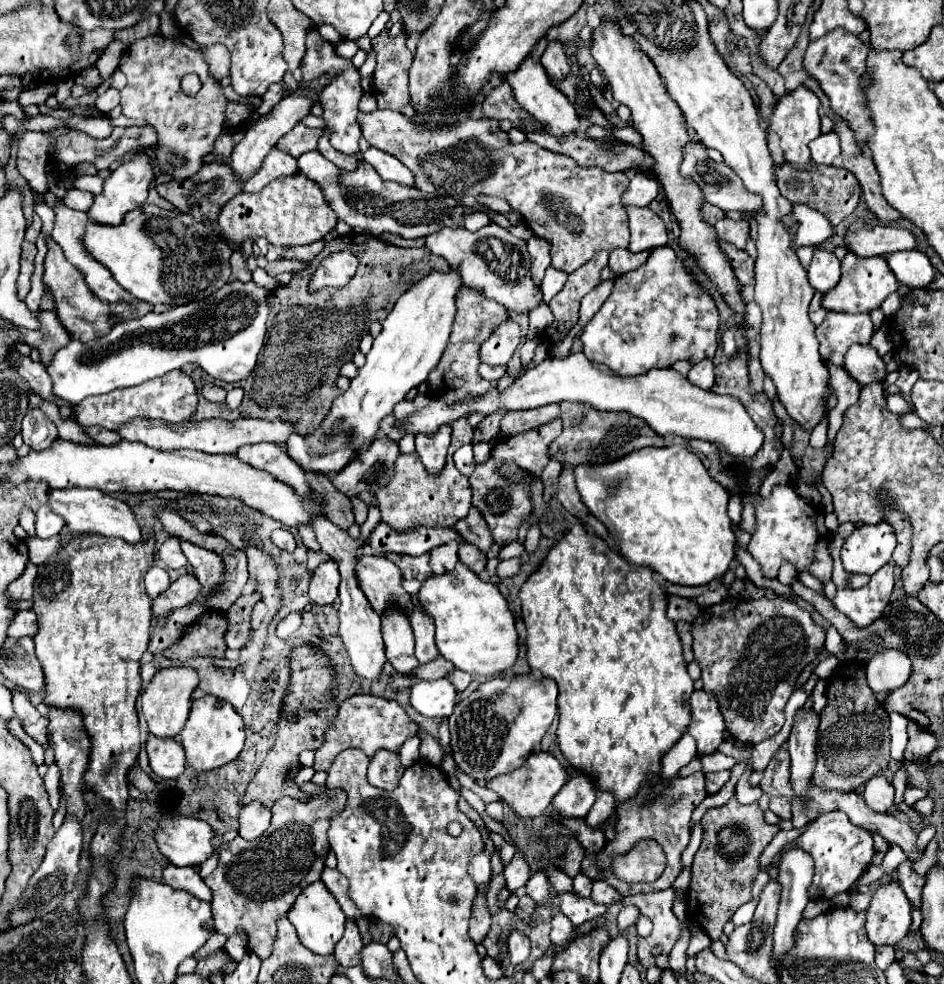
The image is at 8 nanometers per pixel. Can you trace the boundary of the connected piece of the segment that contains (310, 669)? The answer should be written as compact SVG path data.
M295 647L291 653L291 691L285 697L283 703L283 717L279 721L279 731L277 731L277 741L269 755L265 757L263 765L251 779L247 787L247 795L243 803L259 801L265 807L271 807L277 799L291 795L295 789L293 777L301 769L297 755L305 749L315 751L321 747L325 739L325 729L335 721L337 707L331 707L327 699L323 699L323 691L327 691L327 683L331 683L331 667L327 665L327 657L317 649L317 647Z

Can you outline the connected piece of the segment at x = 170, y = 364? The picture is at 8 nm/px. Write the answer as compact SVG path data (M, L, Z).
M233 279L231 283L227 283L227 287L221 287L219 291L215 291L215 295L211 295L211 299L175 307L165 313L147 313L145 317L133 319L127 323L117 323L111 329L111 333L89 341L89 345L71 341L69 345L65 345L63 349L57 351L55 359L47 367L47 373L53 379L53 391L63 401L77 405L89 395L103 395L103 393L109 393L119 387L139 385L143 381L161 377L169 371L181 369L187 363L199 365L199 369L203 369L213 379L221 379L227 383L241 381L253 371L253 367L257 363L257 355L263 347L263 339L265 339L265 331L267 331L267 317L271 311L271 305L267 301L269 295L271 295L269 289L259 287L253 281L243 283L239 279Z

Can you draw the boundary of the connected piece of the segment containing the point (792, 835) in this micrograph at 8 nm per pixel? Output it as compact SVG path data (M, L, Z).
M805 827L801 829L793 828L791 830L780 830L771 840L769 845L764 849L761 855L761 870L765 871L773 856L783 849L786 844L801 836L804 831Z

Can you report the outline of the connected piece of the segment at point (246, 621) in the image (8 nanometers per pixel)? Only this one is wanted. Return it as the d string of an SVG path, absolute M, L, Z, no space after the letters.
M259 593L253 595L241 595L229 609L227 609L227 619L229 619L229 631L225 635L227 639L227 647L229 649L241 649L247 639L249 639L249 631L251 631L251 611L255 607L255 603L261 601Z

